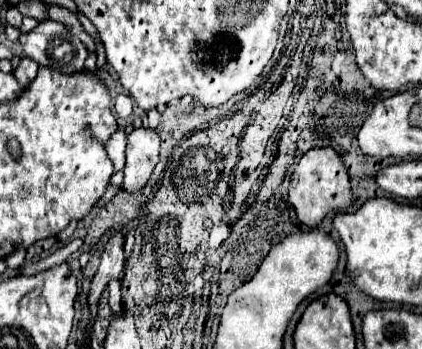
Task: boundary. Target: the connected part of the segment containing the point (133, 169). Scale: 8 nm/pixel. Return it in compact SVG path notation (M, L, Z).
M137 128L127 136L127 162L121 188L129 194L137 194L145 188L153 168L159 162L159 136L155 130Z

